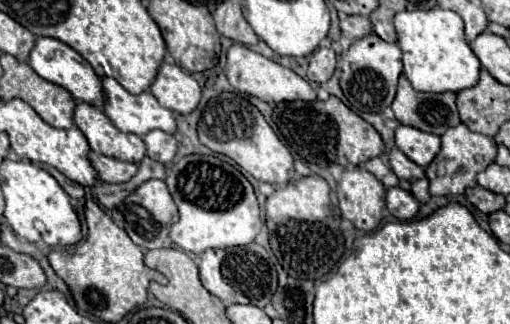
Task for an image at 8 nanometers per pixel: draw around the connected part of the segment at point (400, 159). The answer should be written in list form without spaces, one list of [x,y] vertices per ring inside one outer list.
[[[392,148],[390,150],[390,166],[394,170],[394,174],[400,178],[400,180],[420,180],[424,178],[424,168],[420,168],[418,164],[414,164],[410,158],[406,158],[406,154],[398,148]]]

